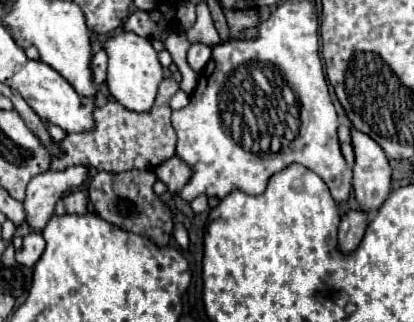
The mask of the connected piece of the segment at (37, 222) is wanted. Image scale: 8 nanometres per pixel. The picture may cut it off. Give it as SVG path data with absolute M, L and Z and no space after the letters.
M84 165L68 167L66 171L44 171L30 179L26 187L26 223L40 231L44 223L54 215L56 199L60 199L64 193L82 187L82 183L88 179L88 169Z

